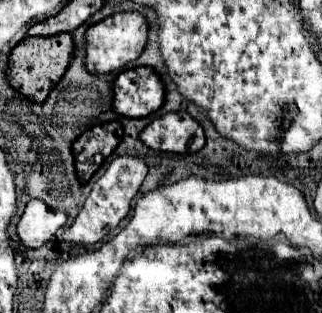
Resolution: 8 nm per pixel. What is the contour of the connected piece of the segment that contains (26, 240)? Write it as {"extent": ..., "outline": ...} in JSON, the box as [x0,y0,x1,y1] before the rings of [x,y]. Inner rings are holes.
{"extent":[17,199,65,249],"outline":[[[29,199],[17,225],[17,235],[23,245],[37,249],[45,245],[55,235],[55,231],[65,225],[65,221],[65,213],[49,209],[41,199]]]}

